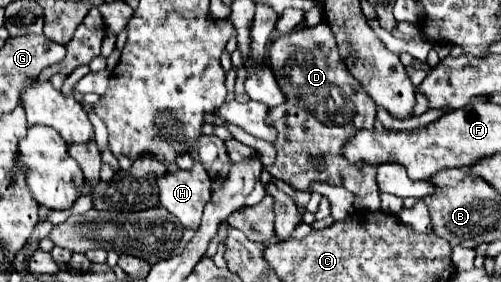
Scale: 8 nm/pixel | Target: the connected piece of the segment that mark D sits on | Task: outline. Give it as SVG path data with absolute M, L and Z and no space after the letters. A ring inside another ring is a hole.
M322 21L316 27L296 29L292 33L286 33L280 39L274 39L270 43L269 50L270 69L278 77L280 89L290 101L286 105L278 105L270 109L268 119L278 129L278 141L274 143L278 155L276 155L276 163L264 169L270 171L274 177L282 179L284 183L288 183L290 187L306 193L312 193L314 181L354 189L356 209L378 211L380 197L378 197L378 187L376 191L372 189L374 181L350 181L346 175L344 177L336 175L338 157L340 157L338 151L342 149L342 143L350 139L350 135L354 135L356 131L362 129L374 131L376 105L366 95L362 85L346 69L342 57L338 55L336 39L328 23ZM326 115L332 115L332 121L328 121ZM314 155L326 155L326 171L322 171L322 175L318 175L318 171L312 171L310 167L310 159L314 159Z

